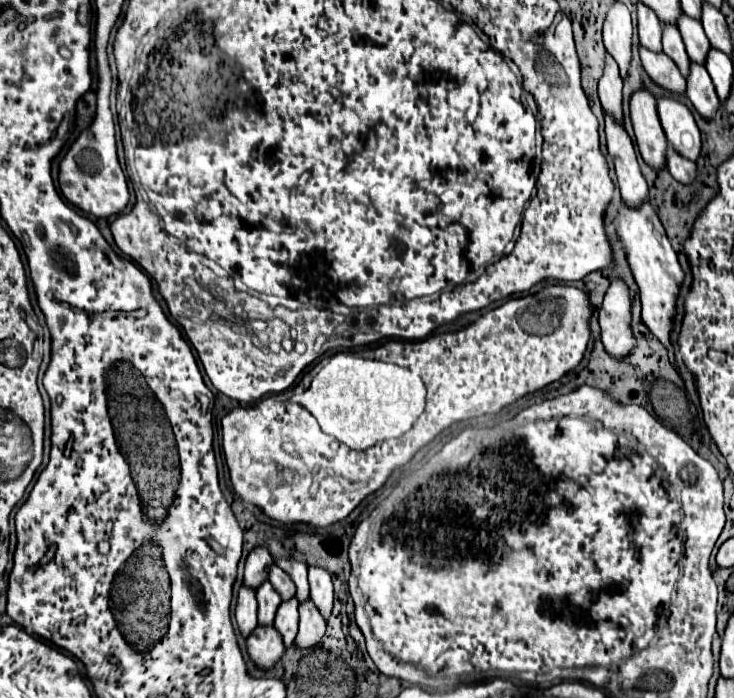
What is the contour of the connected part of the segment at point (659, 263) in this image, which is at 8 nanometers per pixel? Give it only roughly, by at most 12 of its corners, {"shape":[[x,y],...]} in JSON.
{"shape":[[646,202],[620,208],[616,232],[642,320],[678,370],[670,332],[684,270]]}

